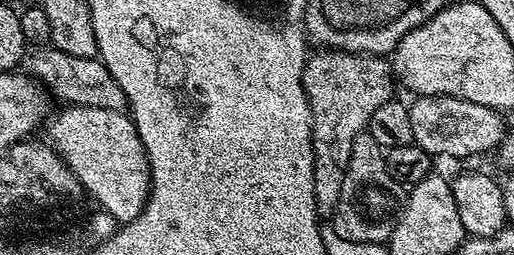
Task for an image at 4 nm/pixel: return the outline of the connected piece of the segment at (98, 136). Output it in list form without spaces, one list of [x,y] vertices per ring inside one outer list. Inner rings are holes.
[[[69,105],[64,110],[57,120],[54,118],[48,124],[48,142],[69,164],[87,195],[106,211],[102,211],[106,216],[117,218],[121,225],[137,219],[149,199],[151,172],[149,155],[132,118],[125,111],[98,107]]]

